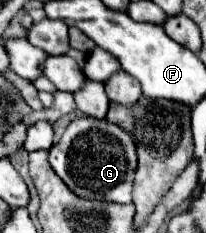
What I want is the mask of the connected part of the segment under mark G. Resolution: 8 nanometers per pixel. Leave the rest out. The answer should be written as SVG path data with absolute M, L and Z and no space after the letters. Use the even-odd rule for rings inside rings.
M75 118L61 140L51 146L49 162L55 174L65 182L75 196L85 200L107 200L115 204L131 204L133 176L137 168L135 142L129 132L99 118Z

